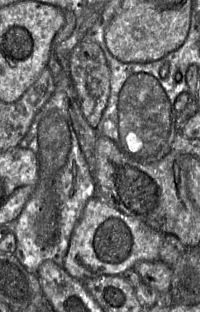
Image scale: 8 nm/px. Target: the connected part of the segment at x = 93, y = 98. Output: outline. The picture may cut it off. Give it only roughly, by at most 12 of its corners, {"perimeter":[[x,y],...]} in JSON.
{"perimeter":[[78,43],[69,74],[83,116],[97,129],[110,95],[101,47]]}

